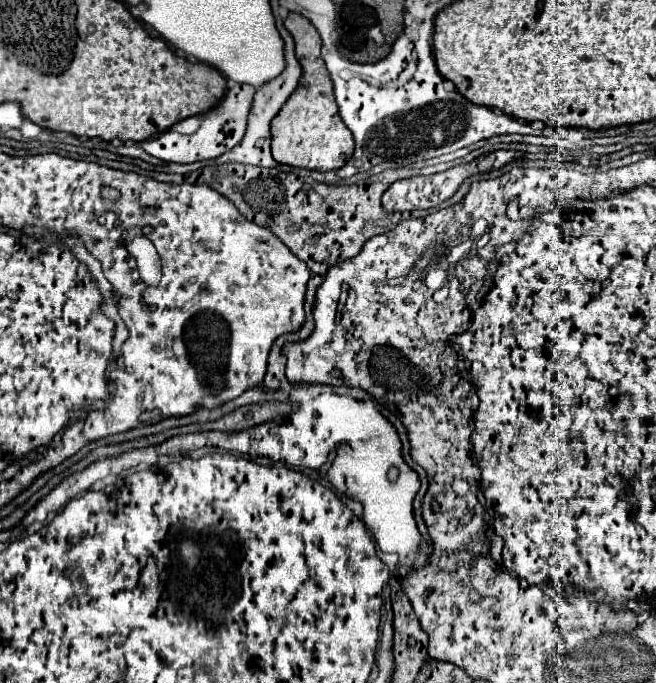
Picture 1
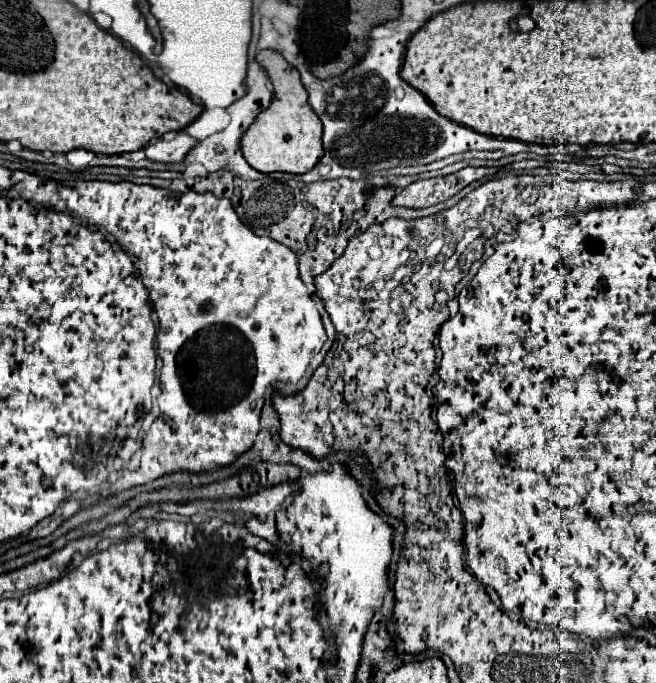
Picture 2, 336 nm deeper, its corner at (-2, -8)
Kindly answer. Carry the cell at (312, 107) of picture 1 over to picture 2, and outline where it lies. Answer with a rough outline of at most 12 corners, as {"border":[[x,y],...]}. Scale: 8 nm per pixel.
{"border":[[276,50],[256,60],[274,102],[242,136],[258,172],[306,174],[324,156],[322,122],[300,72]]}

